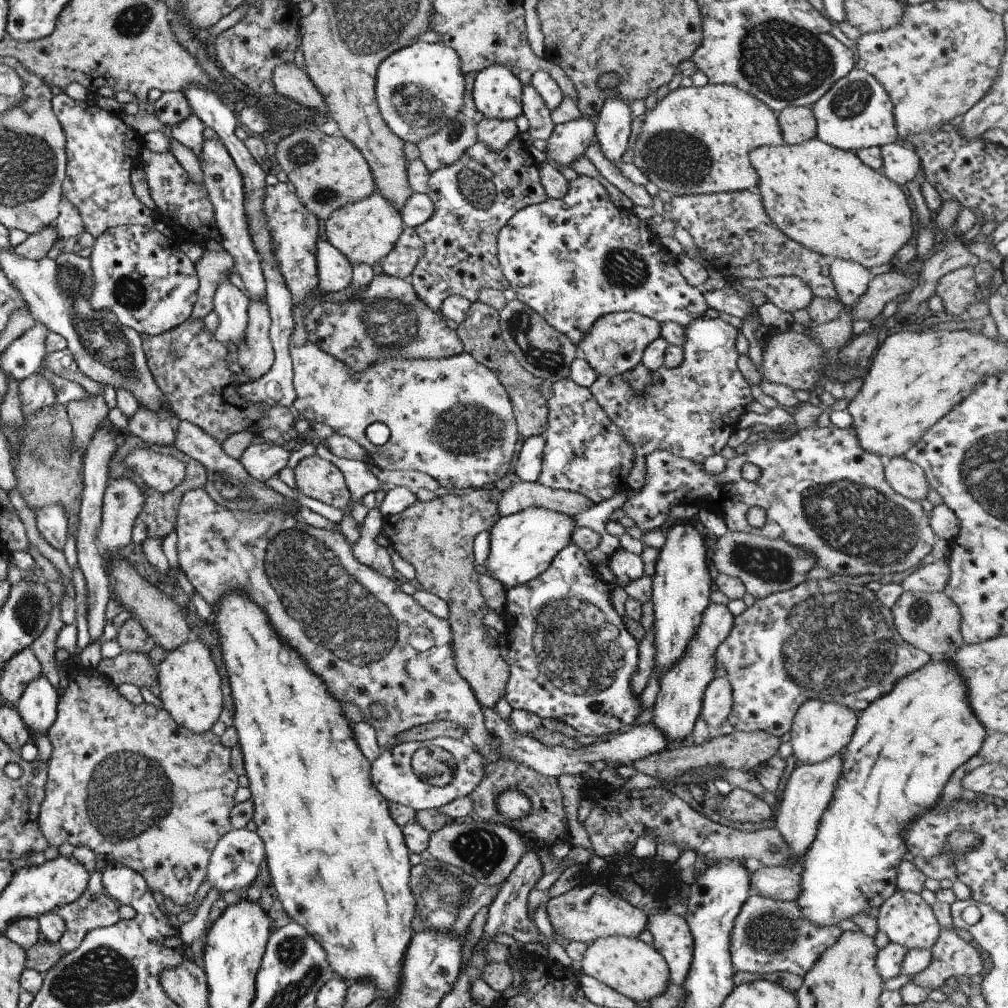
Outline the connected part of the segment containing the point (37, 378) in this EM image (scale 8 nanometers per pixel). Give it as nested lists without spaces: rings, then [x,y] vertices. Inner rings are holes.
[[[39,371],[20,381],[18,392],[22,398],[22,412],[26,416],[32,416],[44,406],[52,406],[57,402],[52,382],[48,382],[48,378],[44,378]]]

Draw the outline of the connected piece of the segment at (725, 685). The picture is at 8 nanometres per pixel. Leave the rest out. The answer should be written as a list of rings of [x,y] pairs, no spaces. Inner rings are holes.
[[[728,676],[714,678],[704,694],[700,718],[709,726],[709,734],[716,732],[726,723],[732,712],[732,684]]]

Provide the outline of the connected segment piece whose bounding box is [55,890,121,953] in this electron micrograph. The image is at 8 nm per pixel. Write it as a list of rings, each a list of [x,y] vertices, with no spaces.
[[[88,890],[74,902],[56,906],[55,913],[65,922],[64,934],[58,942],[65,953],[76,950],[92,930],[115,925],[121,919],[117,901],[106,892],[92,894]]]

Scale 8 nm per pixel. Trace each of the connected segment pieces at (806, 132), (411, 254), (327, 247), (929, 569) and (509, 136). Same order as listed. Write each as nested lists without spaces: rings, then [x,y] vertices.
[[[813,107],[784,108],[777,115],[783,142],[787,145],[799,145],[810,139],[816,139],[817,122]]]
[[[404,226],[392,252],[385,256],[384,262],[381,263],[384,272],[396,278],[408,279],[422,258],[422,244],[424,242],[420,242],[416,229]]]
[[[322,238],[318,239],[315,253],[320,292],[316,300],[320,300],[324,294],[333,297],[338,291],[349,288],[353,279],[353,264],[346,260],[346,256]]]
[[[947,557],[936,560],[912,572],[902,584],[903,590],[910,592],[943,591],[950,578],[950,568],[946,560],[948,560]]]
[[[483,118],[476,124],[476,142],[486,144],[492,150],[504,150],[520,132],[515,120],[488,120]]]

